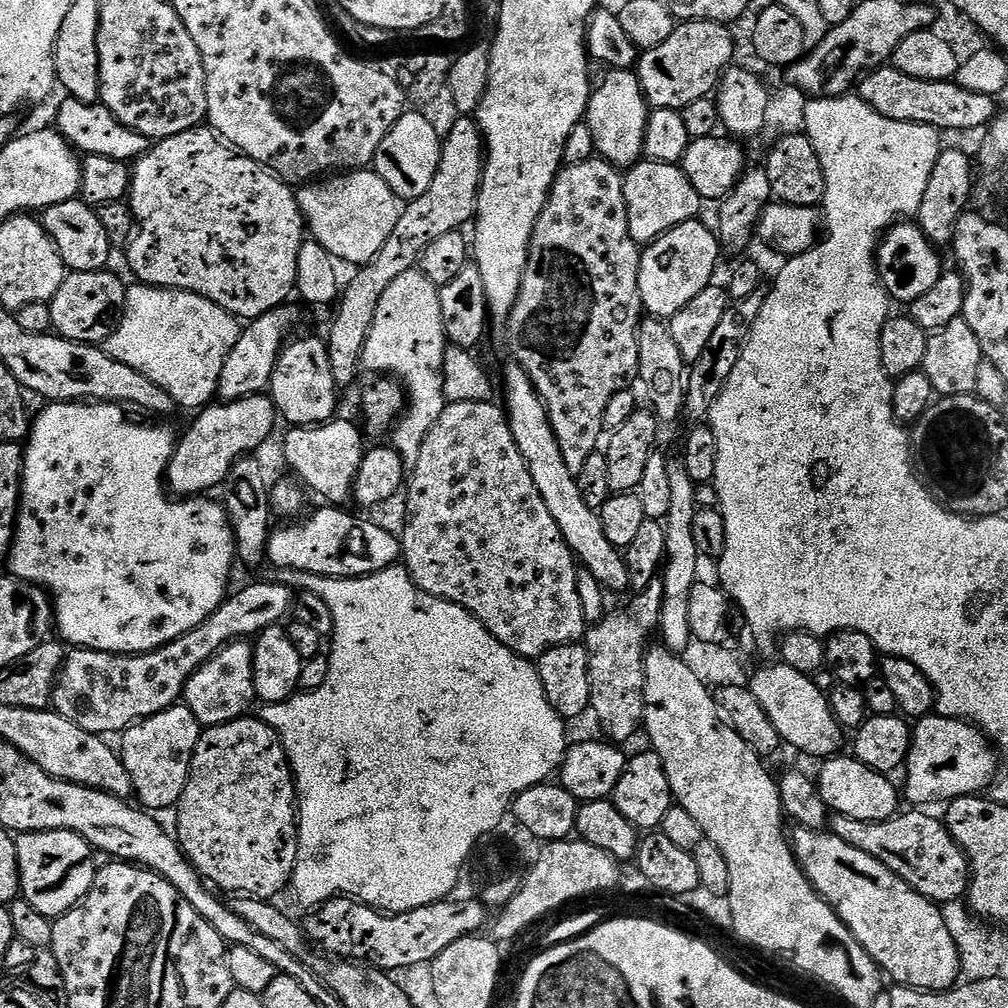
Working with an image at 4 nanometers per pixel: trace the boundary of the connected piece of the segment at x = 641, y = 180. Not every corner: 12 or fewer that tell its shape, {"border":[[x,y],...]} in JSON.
{"border":[[680,164],[623,173],[630,238],[641,246],[695,220],[702,201]]}

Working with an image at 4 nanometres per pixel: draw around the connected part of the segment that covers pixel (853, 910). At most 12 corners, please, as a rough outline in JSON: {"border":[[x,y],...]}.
{"border":[[797,827],[808,881],[888,980],[961,979],[941,905],[831,831]]}

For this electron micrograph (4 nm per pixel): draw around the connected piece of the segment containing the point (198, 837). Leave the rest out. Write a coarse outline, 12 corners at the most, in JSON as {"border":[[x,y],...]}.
{"border":[[201,731],[174,835],[221,893],[291,885],[296,782],[280,735]]}

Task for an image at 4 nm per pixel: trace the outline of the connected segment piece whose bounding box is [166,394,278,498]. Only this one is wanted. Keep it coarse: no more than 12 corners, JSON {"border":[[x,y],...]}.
{"border":[[264,394],[213,402],[179,437],[167,487],[221,487],[278,428]]}

